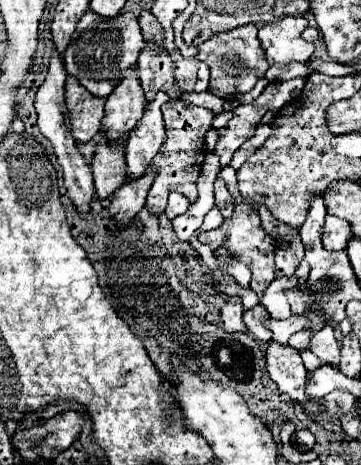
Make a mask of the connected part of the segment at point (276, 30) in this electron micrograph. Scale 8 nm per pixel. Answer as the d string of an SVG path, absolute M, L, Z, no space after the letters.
M287 16L275 22L267 22L259 28L259 40L269 64L307 62L315 52L311 42L301 38L301 32L309 26L303 16Z

